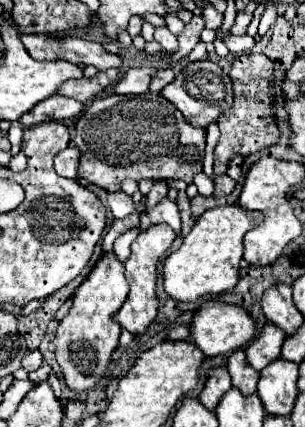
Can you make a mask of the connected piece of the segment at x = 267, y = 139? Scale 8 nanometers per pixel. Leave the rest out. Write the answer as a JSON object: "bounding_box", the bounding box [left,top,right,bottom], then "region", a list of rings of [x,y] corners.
{"bounding_box":[215,53,279,175],"region":[[[259,53],[241,55],[233,61],[229,77],[233,83],[233,105],[217,121],[217,125],[221,129],[221,137],[215,147],[215,175],[223,175],[227,171],[227,163],[235,153],[245,157],[249,153],[257,153],[257,151],[277,143],[277,139],[279,139],[279,129],[273,121],[273,113],[271,113],[271,105],[273,105],[271,91],[269,91],[269,81],[273,77],[271,59],[265,55],[259,55]]]}

